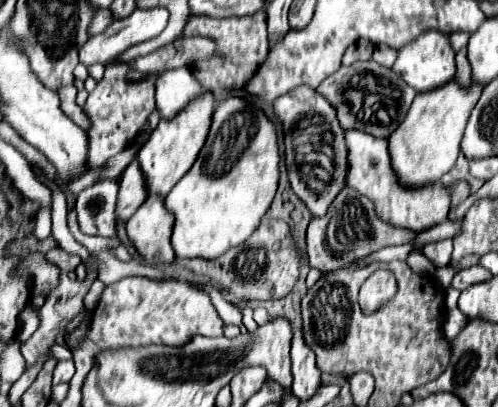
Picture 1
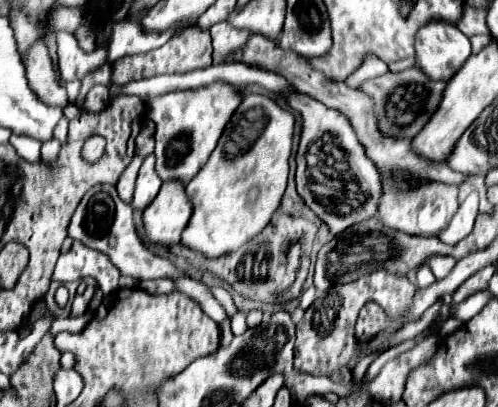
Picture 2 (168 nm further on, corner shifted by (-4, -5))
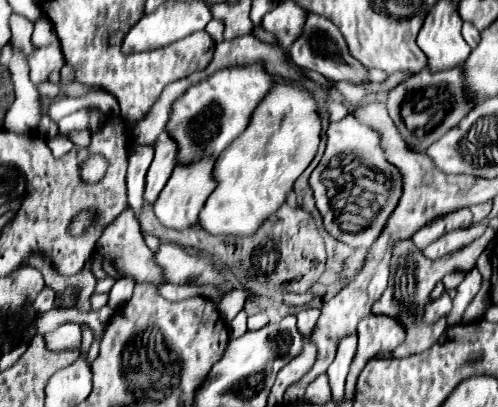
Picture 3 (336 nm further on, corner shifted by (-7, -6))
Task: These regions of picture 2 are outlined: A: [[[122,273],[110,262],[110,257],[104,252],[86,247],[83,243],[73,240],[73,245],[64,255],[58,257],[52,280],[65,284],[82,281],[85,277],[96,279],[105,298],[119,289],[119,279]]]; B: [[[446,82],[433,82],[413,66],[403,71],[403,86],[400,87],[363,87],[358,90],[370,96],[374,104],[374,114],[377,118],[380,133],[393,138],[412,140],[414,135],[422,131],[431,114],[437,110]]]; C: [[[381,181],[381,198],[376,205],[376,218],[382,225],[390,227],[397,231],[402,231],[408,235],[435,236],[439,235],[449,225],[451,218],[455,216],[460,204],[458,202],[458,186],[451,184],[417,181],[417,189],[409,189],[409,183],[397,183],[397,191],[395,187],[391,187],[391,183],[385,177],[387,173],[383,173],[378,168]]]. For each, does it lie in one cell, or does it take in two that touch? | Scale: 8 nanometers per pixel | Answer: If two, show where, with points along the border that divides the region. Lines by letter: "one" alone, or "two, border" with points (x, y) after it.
A: one
B: one
C: one

